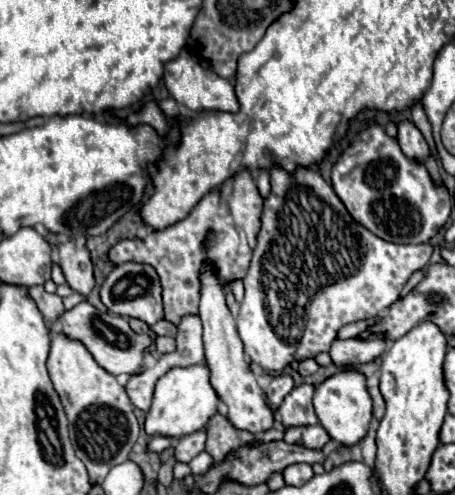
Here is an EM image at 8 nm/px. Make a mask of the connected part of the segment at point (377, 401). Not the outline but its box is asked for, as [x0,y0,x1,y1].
[370,384,384,420]

